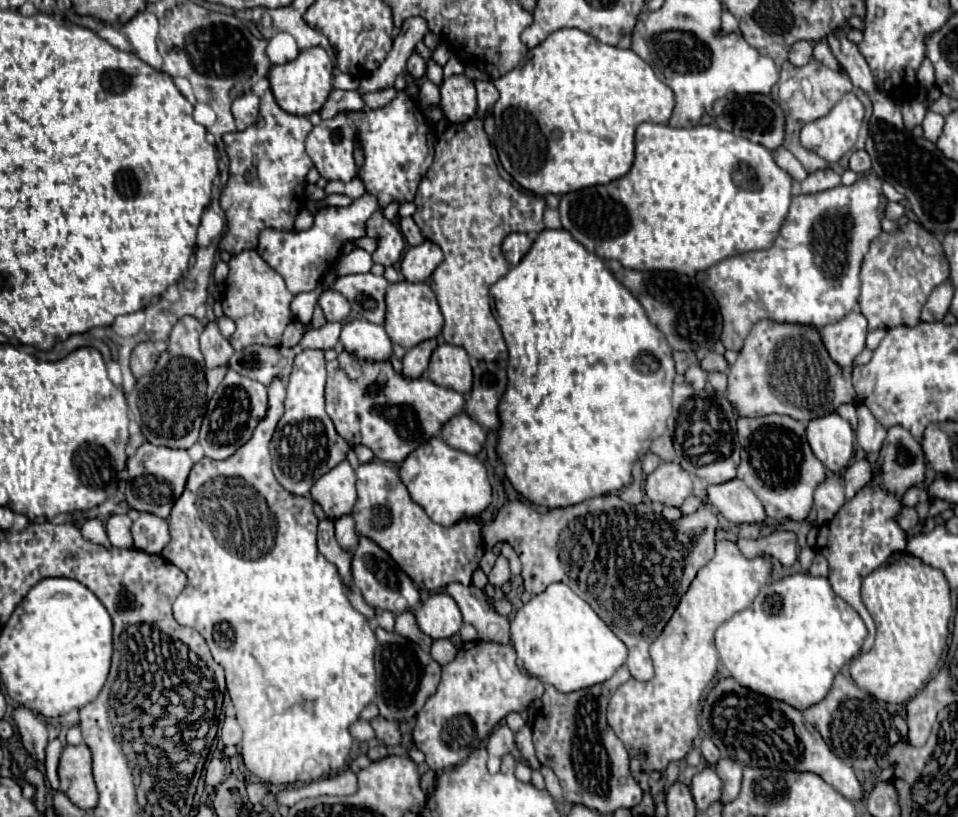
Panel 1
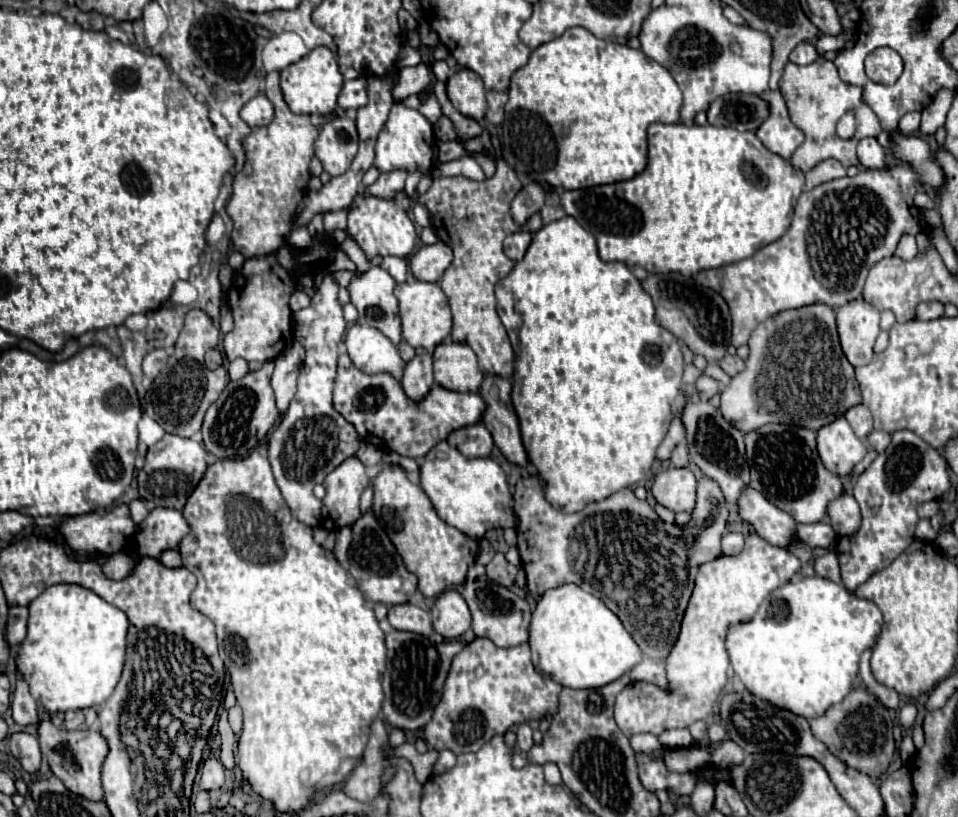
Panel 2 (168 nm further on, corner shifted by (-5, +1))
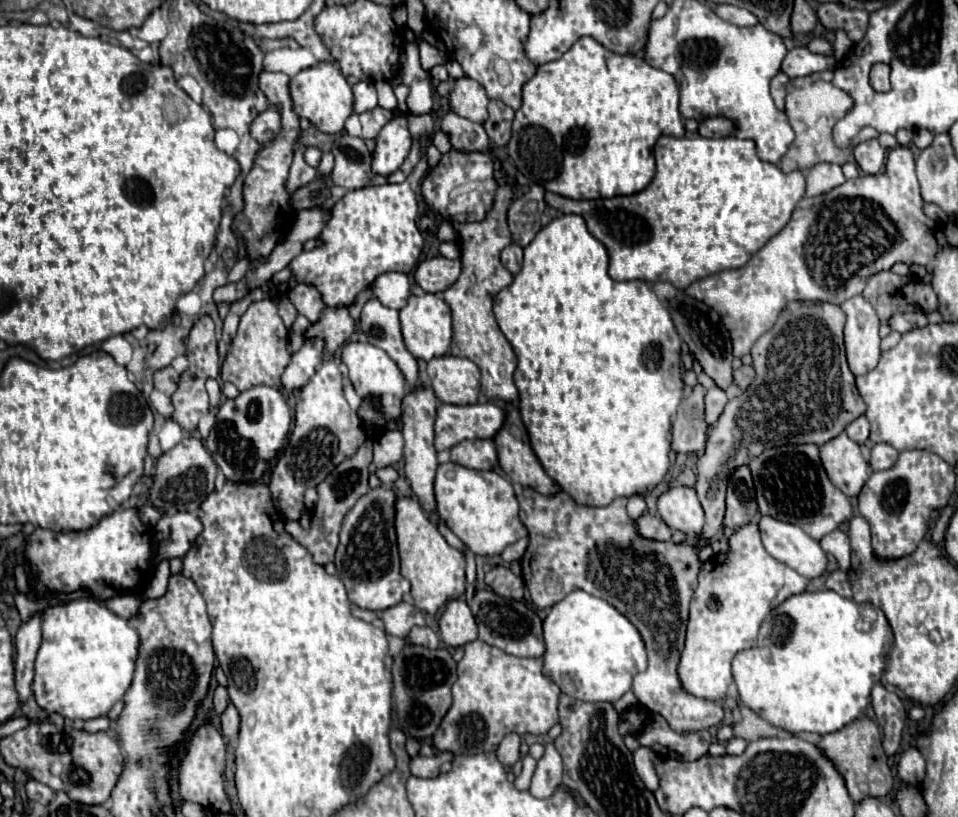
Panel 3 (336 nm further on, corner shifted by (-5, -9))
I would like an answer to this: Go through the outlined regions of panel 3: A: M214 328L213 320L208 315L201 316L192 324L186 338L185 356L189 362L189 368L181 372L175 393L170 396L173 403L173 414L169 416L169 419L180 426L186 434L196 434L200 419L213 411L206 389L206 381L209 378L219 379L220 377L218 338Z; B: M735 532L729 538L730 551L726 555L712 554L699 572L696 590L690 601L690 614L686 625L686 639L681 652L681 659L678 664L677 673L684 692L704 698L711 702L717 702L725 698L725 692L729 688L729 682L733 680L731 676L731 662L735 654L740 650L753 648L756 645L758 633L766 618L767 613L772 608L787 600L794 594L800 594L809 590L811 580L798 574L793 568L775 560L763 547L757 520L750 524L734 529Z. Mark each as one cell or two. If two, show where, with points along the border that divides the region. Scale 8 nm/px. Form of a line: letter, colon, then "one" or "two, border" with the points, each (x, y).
A: one
B: one

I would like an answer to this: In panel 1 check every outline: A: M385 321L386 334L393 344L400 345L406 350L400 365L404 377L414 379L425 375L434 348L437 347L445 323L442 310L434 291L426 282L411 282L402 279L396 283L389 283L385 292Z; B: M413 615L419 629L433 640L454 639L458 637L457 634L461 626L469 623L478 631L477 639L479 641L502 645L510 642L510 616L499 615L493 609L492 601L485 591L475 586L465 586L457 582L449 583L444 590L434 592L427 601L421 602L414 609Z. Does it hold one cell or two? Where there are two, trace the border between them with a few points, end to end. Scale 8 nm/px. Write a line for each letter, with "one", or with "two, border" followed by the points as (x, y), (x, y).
A: two, border (438, 339), (436, 337), (426, 338), (406, 350)
B: two, border (442, 591), (457, 605), (463, 623)

